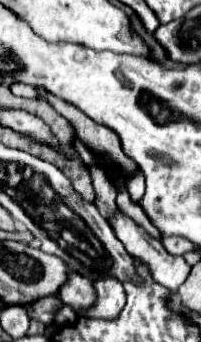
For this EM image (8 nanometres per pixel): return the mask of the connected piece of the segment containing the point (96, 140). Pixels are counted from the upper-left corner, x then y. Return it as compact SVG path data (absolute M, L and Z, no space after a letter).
M37 89L37 93L45 97L57 109L57 113L63 115L77 129L77 137L85 143L87 149L97 149L97 153L109 153L109 157L113 157L113 161L128 174L138 169L137 164L123 153L121 139L117 137L117 133L113 133L105 125L97 125L75 105L61 101L61 97L53 97L53 93L45 93L45 89Z

